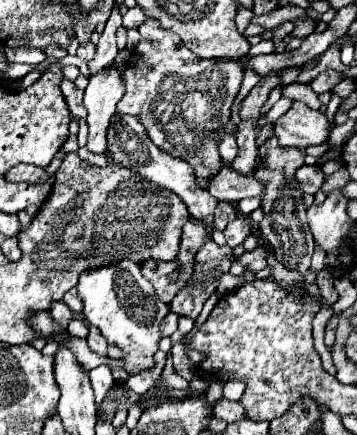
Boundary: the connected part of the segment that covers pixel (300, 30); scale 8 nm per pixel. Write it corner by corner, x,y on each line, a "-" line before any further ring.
295,20
293,24
295,24
293,36
309,36
315,30
315,22
311,20

